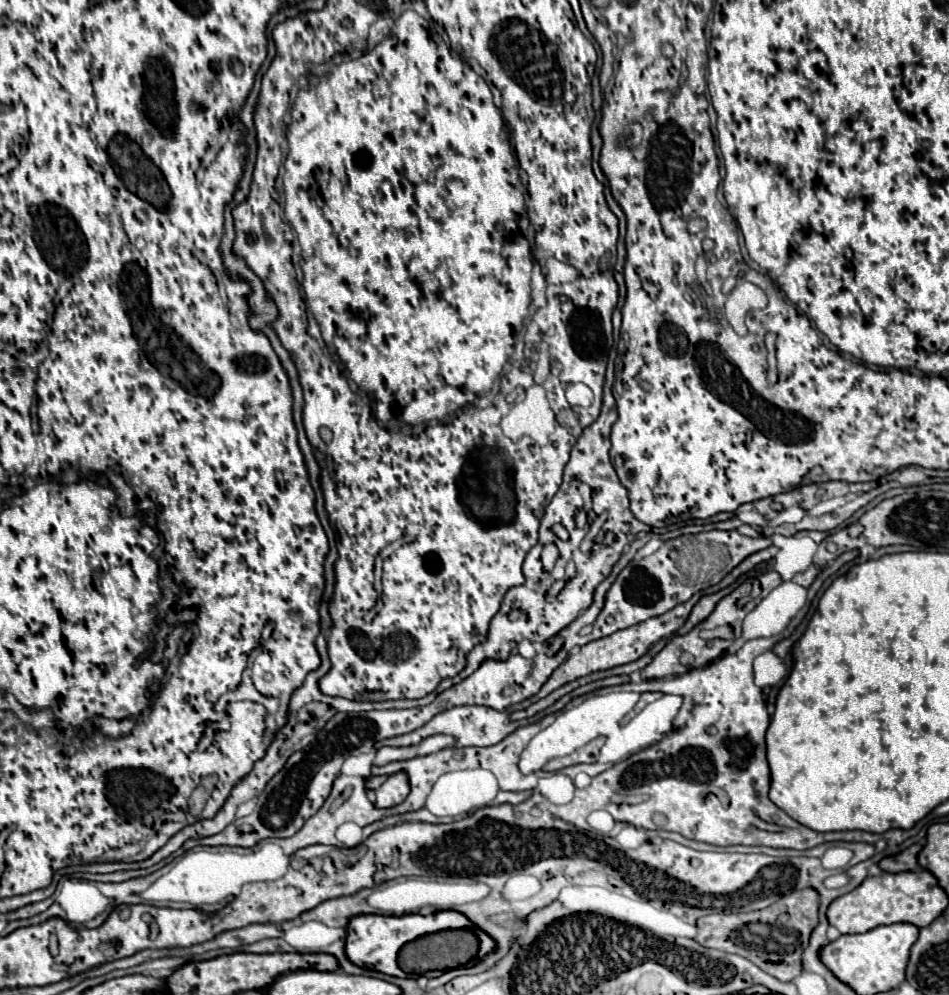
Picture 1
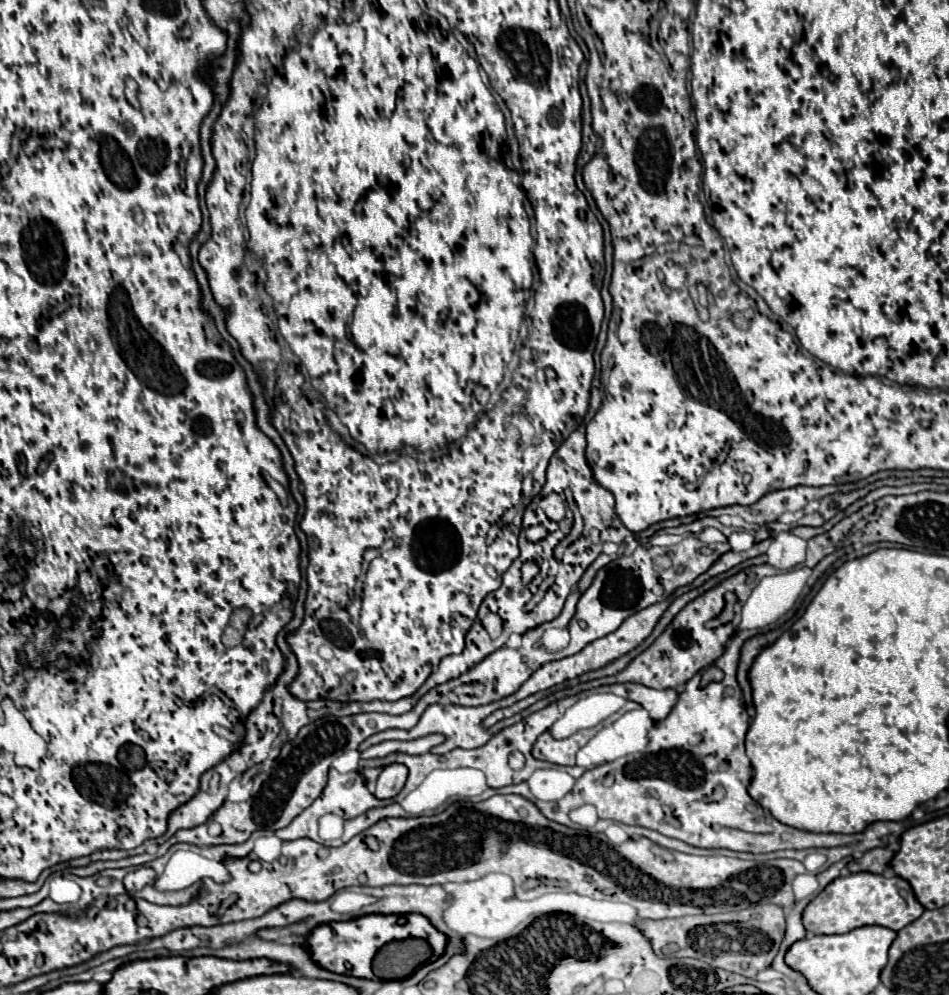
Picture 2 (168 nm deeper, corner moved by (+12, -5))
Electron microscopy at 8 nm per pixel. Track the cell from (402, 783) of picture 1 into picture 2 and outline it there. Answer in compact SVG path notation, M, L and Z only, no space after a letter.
M403 764L385 766L377 778L375 796L381 800L397 796L401 792L401 788L405 786L405 780L407 780L407 766L403 766Z

